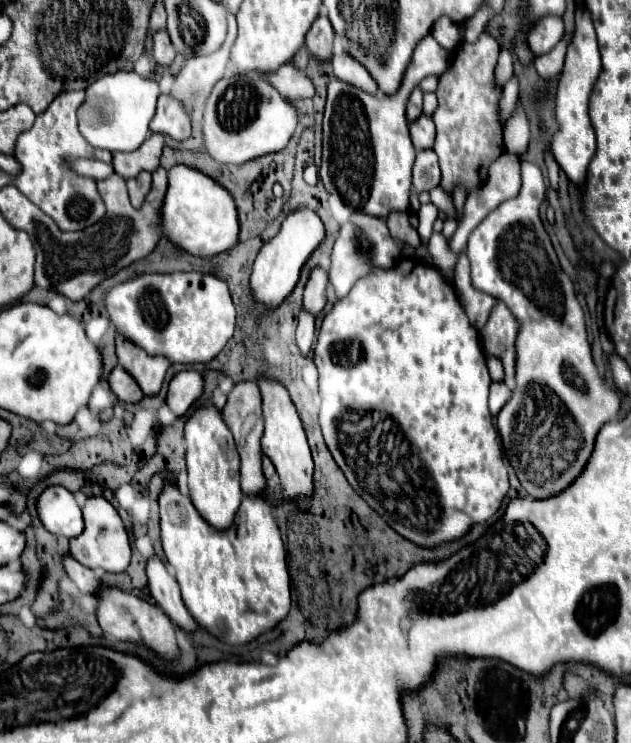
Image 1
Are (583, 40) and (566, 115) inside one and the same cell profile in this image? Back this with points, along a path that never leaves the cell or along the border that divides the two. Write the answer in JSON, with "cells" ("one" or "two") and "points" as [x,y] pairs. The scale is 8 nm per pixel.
{"cells":"one","points":[[579,70]]}

